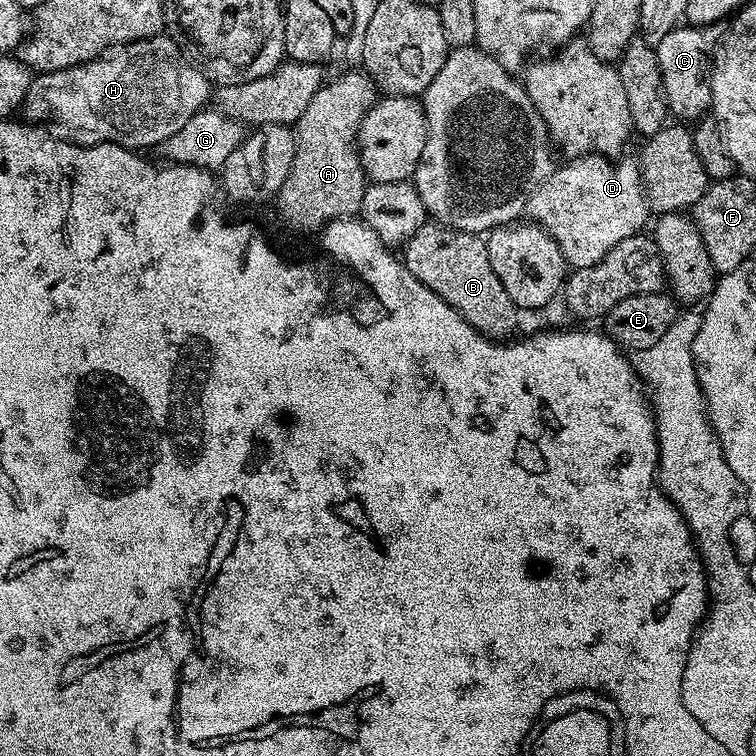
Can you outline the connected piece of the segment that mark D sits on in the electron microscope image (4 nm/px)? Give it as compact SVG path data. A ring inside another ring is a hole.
M578 156L561 168L553 167L543 182L534 186L534 194L524 207L527 219L539 224L560 244L569 269L602 262L622 238L637 235L647 222L650 205L644 195L640 165L635 159L624 159L613 162L607 156Z

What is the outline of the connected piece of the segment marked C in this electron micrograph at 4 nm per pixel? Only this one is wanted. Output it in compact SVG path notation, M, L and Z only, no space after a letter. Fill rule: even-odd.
M708 24L704 28L678 26L654 46L668 111L675 119L676 116L680 119L677 121L699 121L711 109L712 65L721 35L721 29L714 24Z

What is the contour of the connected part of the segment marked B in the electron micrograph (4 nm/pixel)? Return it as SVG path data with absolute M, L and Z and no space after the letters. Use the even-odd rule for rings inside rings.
M425 222L408 239L408 243L403 245L402 259L410 274L414 274L414 278L421 280L430 290L434 290L434 294L438 294L442 302L458 310L463 320L470 322L470 326L477 328L489 340L500 342L513 335L511 332L516 328L518 309L510 294L506 294L506 286L502 286L498 274L494 274L494 266L490 266L488 245L483 235L475 232L459 232L453 228L446 228L443 224Z

